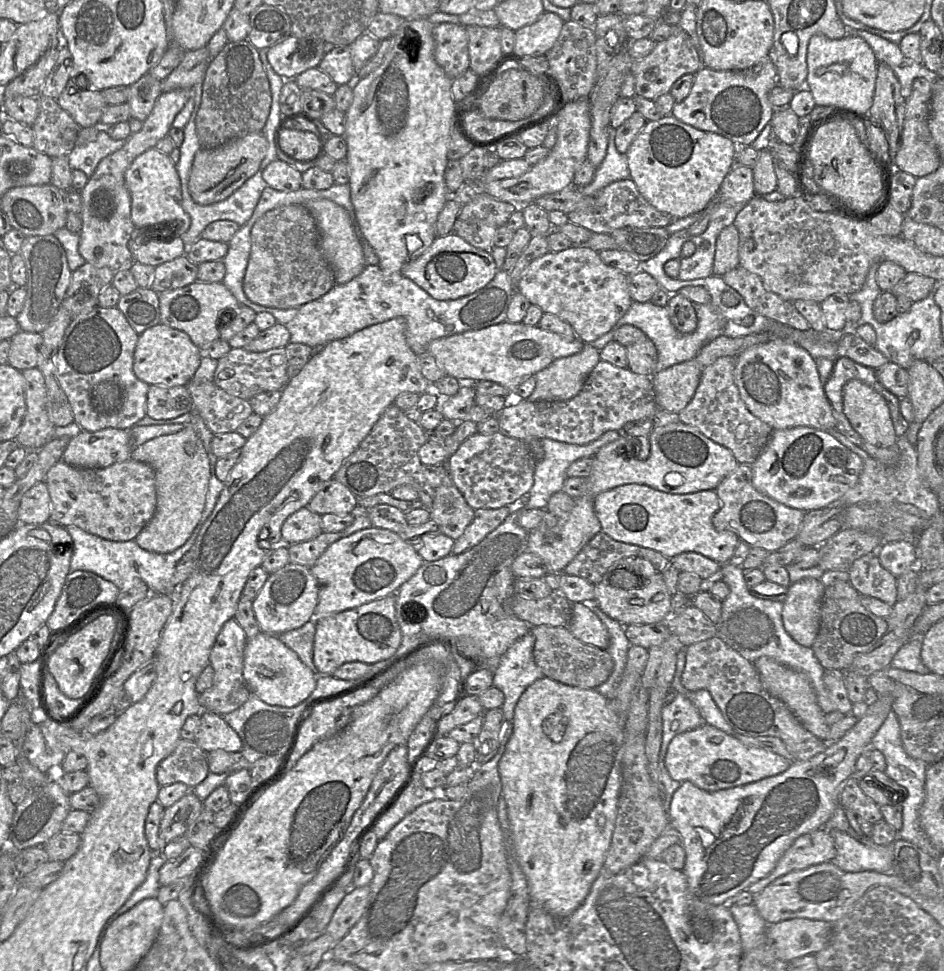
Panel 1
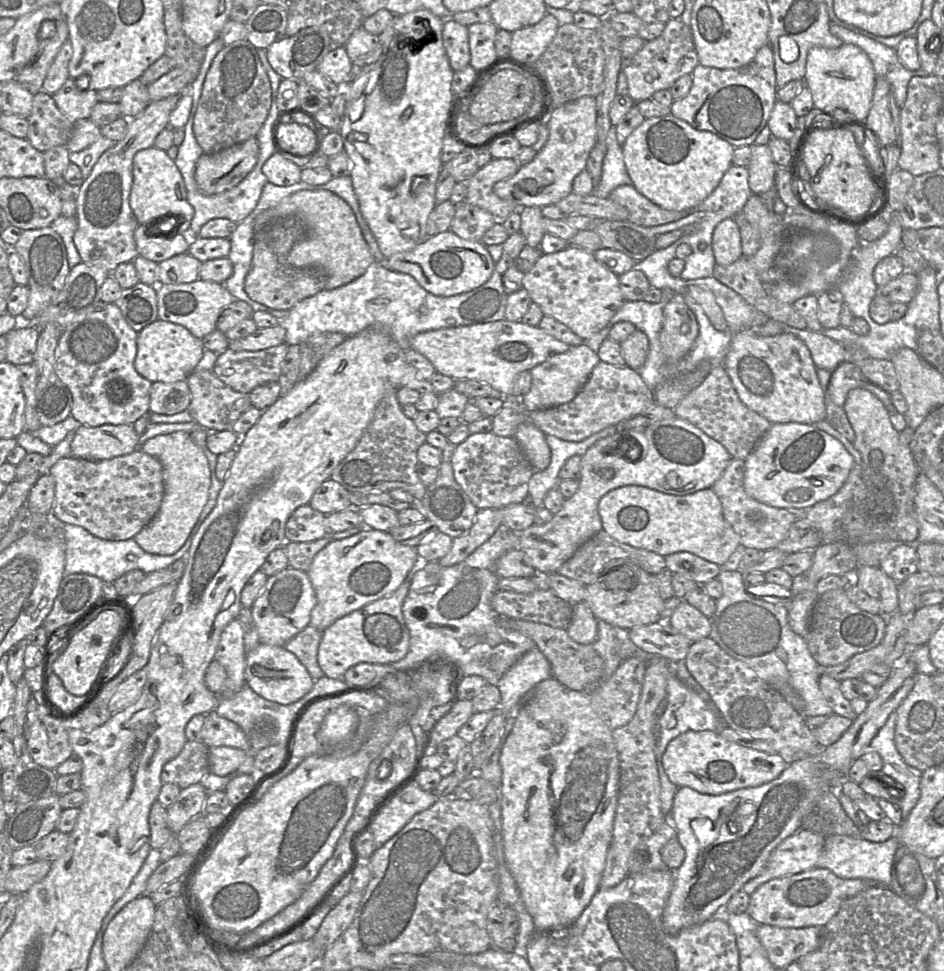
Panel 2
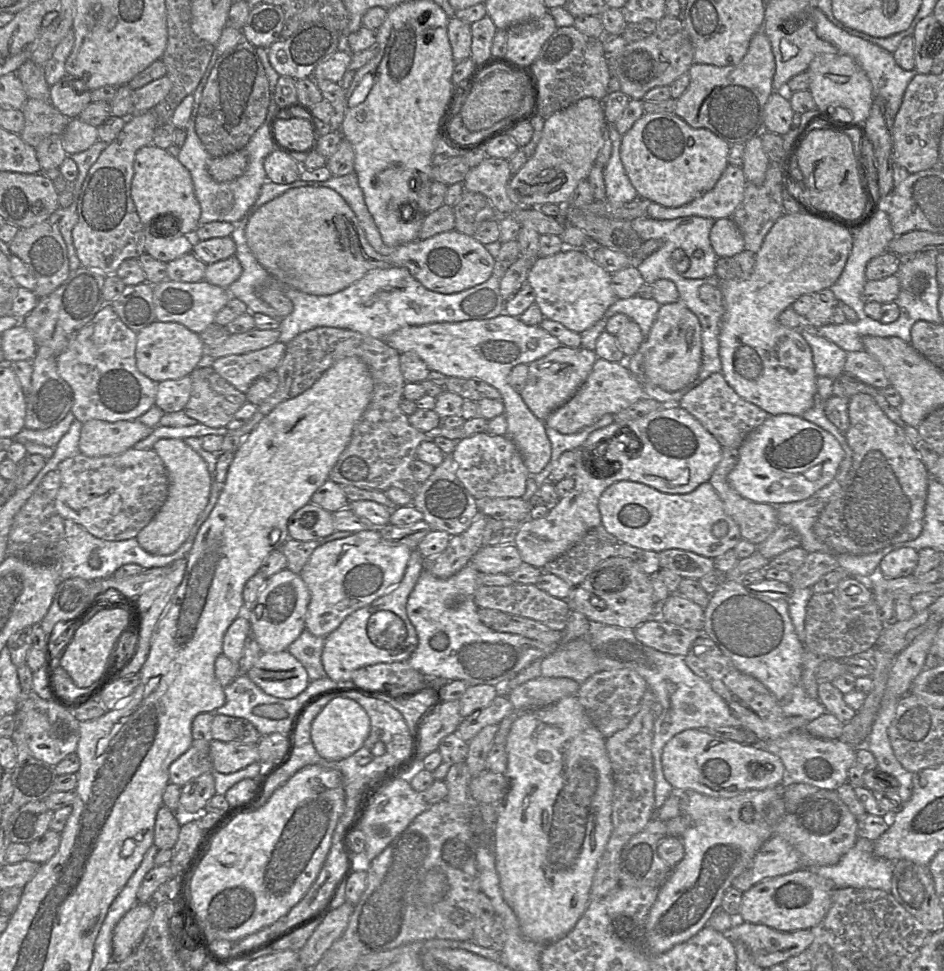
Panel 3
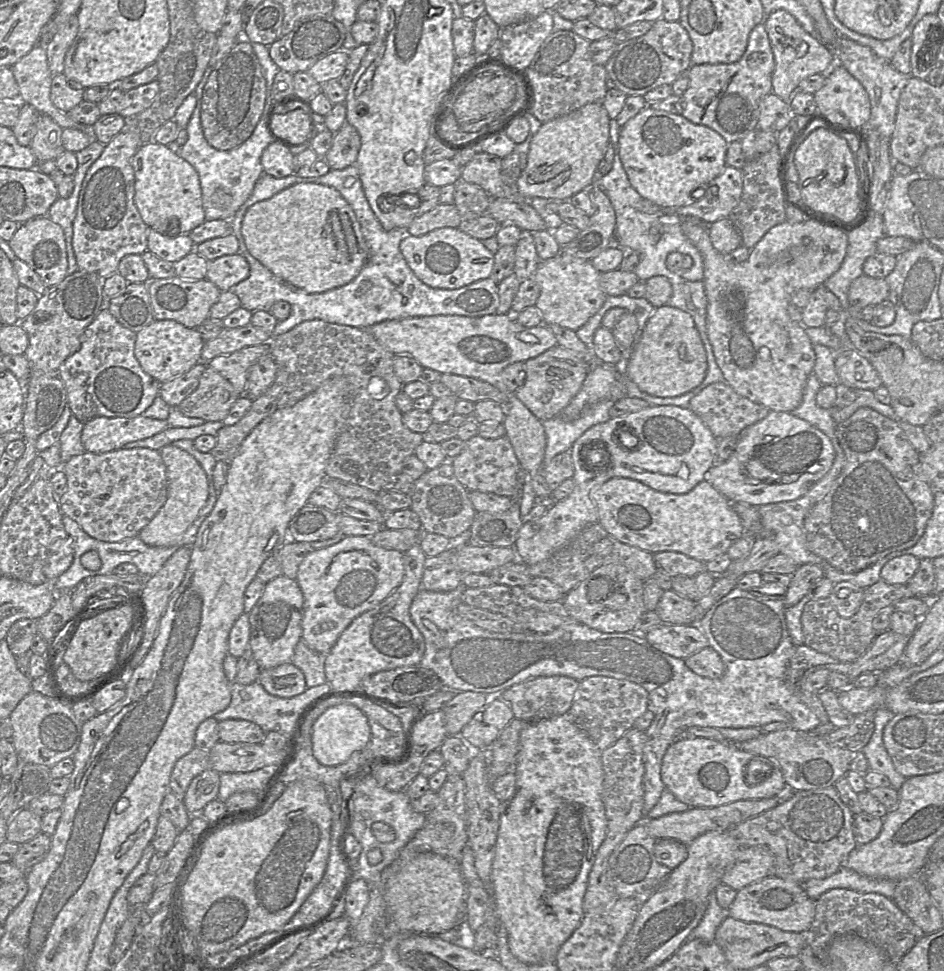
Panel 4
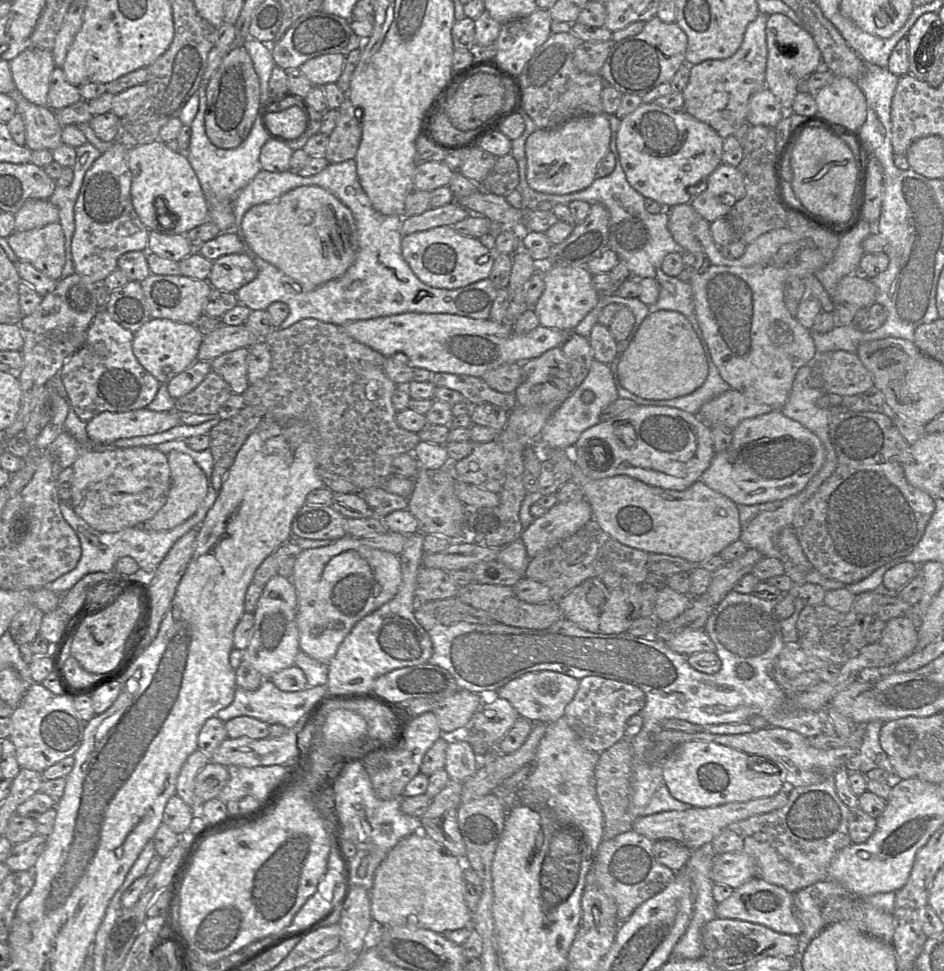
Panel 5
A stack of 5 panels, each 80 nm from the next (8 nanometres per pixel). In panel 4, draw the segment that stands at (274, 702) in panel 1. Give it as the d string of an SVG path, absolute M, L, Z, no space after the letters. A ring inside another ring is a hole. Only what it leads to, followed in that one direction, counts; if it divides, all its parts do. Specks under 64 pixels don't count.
M292 662L262 669L258 682L266 692L280 698L291 698L307 689L303 672Z

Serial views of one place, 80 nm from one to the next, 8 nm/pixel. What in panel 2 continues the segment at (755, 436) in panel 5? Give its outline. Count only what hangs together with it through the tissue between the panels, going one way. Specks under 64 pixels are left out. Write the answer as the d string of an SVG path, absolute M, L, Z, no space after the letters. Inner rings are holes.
M798 422L789 423L771 423L770 429L763 435L760 441L757 443L753 451L744 460L745 474L744 474L744 489L745 492L753 499L767 504L772 507L785 508L785 509L805 509L813 506L817 502L828 499L838 492L847 480L850 471L854 465L854 458L846 450L841 442L827 434L826 432L818 429L815 425L803 424Z

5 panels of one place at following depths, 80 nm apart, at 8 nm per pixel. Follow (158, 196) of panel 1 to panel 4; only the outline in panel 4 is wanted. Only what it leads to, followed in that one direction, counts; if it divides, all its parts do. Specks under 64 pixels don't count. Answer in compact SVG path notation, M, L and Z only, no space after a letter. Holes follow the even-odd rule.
M150 141L132 157L134 203L145 224L164 236L169 232L189 234L206 221L198 173L166 145Z

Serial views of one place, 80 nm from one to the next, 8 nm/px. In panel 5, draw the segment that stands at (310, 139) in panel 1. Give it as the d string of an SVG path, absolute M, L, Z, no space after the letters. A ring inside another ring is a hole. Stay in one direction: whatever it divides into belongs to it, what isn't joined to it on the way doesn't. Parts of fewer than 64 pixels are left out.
M293 104L280 112L267 112L264 120L269 130L288 140L300 137L306 128L306 117L302 109Z

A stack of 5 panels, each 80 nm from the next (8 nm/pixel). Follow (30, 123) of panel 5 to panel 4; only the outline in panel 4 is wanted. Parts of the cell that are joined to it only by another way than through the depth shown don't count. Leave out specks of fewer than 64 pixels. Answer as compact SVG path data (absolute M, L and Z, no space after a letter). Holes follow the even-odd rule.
M41 114L37 122L37 132L29 146L37 162L56 160L64 151L63 129L49 116Z

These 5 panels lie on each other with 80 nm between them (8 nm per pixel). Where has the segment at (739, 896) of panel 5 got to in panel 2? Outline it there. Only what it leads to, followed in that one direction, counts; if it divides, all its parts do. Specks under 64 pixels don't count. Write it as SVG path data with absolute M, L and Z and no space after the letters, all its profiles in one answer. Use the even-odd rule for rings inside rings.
M815 867L762 884L750 895L746 912L759 924L781 928L823 927L846 899L872 886L880 885L864 879L843 879L829 869Z

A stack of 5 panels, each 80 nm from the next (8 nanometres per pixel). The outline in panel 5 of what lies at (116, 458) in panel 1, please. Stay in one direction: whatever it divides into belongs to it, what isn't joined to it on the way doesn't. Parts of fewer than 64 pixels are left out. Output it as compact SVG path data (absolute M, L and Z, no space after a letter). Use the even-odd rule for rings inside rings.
M142 408L121 413L104 411L86 423L89 439L95 444L118 439L148 436L182 424L175 410L156 412Z

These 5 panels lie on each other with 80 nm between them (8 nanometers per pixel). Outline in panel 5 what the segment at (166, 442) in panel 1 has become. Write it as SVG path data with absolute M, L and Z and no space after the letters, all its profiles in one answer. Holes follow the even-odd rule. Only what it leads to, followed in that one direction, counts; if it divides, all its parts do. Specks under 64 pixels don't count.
M172 450L167 454L167 460L171 472L171 485L167 501L151 519L136 527L142 527L149 531L172 529L190 518L206 497L208 486L205 473L189 455Z

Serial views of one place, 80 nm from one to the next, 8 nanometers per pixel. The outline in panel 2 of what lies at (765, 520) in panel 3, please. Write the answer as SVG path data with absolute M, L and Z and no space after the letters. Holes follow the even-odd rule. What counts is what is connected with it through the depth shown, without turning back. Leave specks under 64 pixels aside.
M732 458L721 477L711 487L721 502L723 517L738 534L742 547L761 551L776 548L787 538L797 517L788 509L772 507L750 497L744 489L744 474L744 460Z

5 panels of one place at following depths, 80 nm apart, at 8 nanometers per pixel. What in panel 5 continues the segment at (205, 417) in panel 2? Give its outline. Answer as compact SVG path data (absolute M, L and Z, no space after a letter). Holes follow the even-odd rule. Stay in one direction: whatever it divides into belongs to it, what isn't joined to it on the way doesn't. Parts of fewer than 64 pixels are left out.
M210 371L191 392L175 400L174 410L193 414L216 414L232 395L229 384L217 373Z

